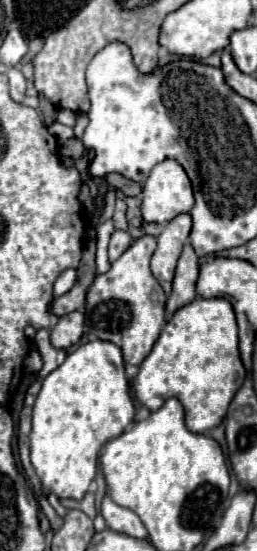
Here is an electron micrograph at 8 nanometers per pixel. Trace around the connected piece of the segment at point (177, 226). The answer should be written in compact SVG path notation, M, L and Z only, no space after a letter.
M182 213L174 217L170 223L166 223L162 235L158 237L158 247L152 255L152 273L162 285L166 295L172 289L174 269L182 253L182 247L190 237L190 231L192 231L192 217L188 213Z

